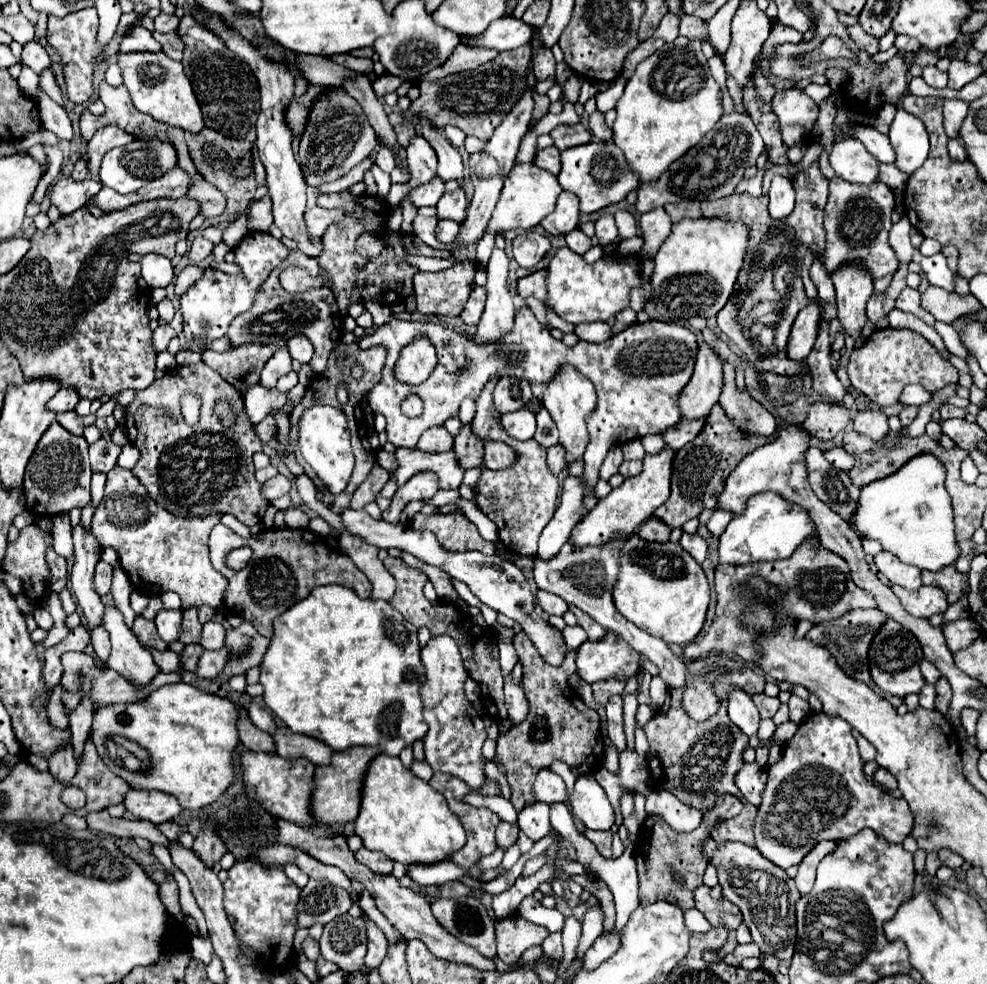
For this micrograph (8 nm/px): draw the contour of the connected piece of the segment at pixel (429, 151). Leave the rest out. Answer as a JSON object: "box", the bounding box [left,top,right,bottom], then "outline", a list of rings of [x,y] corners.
{"box":[407,136,437,188],"outline":[[[413,136],[407,146],[407,162],[409,162],[409,186],[417,188],[427,184],[437,174],[437,156],[431,144],[423,136]]]}

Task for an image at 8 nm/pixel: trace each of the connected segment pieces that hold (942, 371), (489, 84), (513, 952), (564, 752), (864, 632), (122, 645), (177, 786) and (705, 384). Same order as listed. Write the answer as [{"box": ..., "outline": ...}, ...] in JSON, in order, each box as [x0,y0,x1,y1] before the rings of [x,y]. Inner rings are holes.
[{"box":[849,328,959,408],"outline":[[[885,328],[875,330],[861,348],[855,348],[849,358],[849,380],[869,400],[881,408],[895,406],[907,384],[921,384],[929,392],[937,392],[949,384],[957,384],[959,372],[945,360],[937,348],[913,330]]]},{"box":[411,46,531,140],"outline":[[[531,46],[515,48],[511,52],[503,52],[495,60],[479,66],[479,70],[467,70],[461,74],[445,76],[441,80],[421,82],[421,96],[411,104],[411,112],[421,116],[431,116],[433,124],[445,128],[447,124],[461,128],[467,136],[477,136],[481,140],[489,140],[493,130],[501,124],[507,112],[517,104],[519,96],[525,92],[527,84],[527,62],[531,58]]]},{"box":[495,918,549,964],"outline":[[[511,918],[511,922],[495,922],[497,930],[497,954],[505,964],[515,964],[517,958],[531,946],[541,946],[549,936],[549,930],[527,922],[523,918]]]},{"box":[495,630,603,810],"outline":[[[523,630],[515,634],[513,644],[523,664],[523,686],[531,710],[521,724],[513,726],[499,738],[495,762],[503,764],[507,782],[511,786],[511,804],[515,810],[521,810],[523,806],[536,802],[531,792],[535,774],[549,768],[555,760],[565,762],[575,776],[593,774],[595,768],[601,768],[603,738],[599,734],[599,714],[577,700],[579,696],[567,684],[569,676],[575,672],[575,652],[569,652],[563,666],[555,668],[541,660],[537,648]]]},{"box":[807,608,887,690],"outline":[[[875,608],[875,610],[851,610],[845,616],[841,616],[839,620],[815,624],[809,630],[807,638],[811,638],[817,644],[823,644],[837,658],[839,666],[845,670],[847,676],[851,676],[855,680],[863,680],[867,686],[877,690],[875,682],[871,680],[869,668],[867,668],[867,650],[871,646],[871,640],[875,638],[875,632],[879,632],[879,628],[885,624],[885,620],[887,620],[887,614],[883,614],[879,608]]]},{"box":[103,606,159,686],"outline":[[[115,606],[105,608],[103,628],[111,634],[111,656],[107,666],[125,676],[135,686],[147,686],[159,672],[153,656],[141,648],[135,634],[125,626],[121,612]]]},{"box":[93,684,239,810],"outline":[[[169,684],[163,686],[155,692],[151,692],[143,702],[133,702],[133,704],[113,704],[109,708],[99,708],[93,714],[93,742],[97,746],[99,756],[105,760],[105,764],[127,780],[131,788],[145,788],[145,790],[161,790],[179,800],[179,804],[187,810],[201,810],[209,804],[213,804],[235,780],[233,772],[233,752],[239,746],[239,730],[237,730],[237,720],[239,720],[239,708],[229,700],[229,698],[219,698],[213,694],[205,694],[189,684]],[[111,736],[125,736],[127,740],[137,742],[143,746],[153,760],[153,768],[147,772],[129,772],[127,768],[115,764],[107,752],[107,740]]]},{"box":[679,342,723,418],"outline":[[[701,342],[695,360],[695,372],[679,396],[683,418],[703,418],[719,402],[723,388],[723,360],[707,344]]]}]

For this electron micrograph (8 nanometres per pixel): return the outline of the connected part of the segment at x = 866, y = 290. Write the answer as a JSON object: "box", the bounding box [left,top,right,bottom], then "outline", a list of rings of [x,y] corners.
{"box":[833,264,873,340],"outline":[[[847,264],[833,274],[833,284],[837,290],[837,320],[843,332],[853,340],[865,340],[865,304],[873,294],[871,276],[859,264]]]}

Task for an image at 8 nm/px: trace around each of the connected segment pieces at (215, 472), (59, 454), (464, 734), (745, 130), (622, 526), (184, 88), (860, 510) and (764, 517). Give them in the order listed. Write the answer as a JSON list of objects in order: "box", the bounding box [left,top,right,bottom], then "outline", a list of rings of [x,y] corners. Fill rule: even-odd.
[{"box":[125,362,267,526],"outline":[[[197,362],[191,366],[175,366],[169,372],[165,372],[163,378],[155,380],[145,390],[137,390],[135,400],[127,406],[127,418],[125,418],[125,432],[131,444],[135,444],[141,452],[139,462],[133,468],[133,474],[139,478],[139,482],[147,488],[153,500],[161,504],[165,510],[169,510],[175,516],[207,516],[213,512],[227,512],[233,514],[239,522],[247,526],[255,526],[263,520],[263,514],[267,510],[267,500],[263,498],[259,490],[259,482],[253,478],[253,452],[261,450],[259,438],[255,438],[255,432],[251,428],[251,422],[247,420],[245,406],[240,394],[231,384],[225,382],[219,374],[215,374],[211,368],[207,368],[204,362]],[[187,390],[193,390],[201,398],[199,422],[195,426],[187,426],[183,422],[181,410],[179,410],[179,396]],[[227,399],[233,411],[236,413],[235,426],[229,430],[223,430],[217,414],[213,412],[215,400]]]},{"box":[23,422,91,516],"outline":[[[53,422],[39,440],[35,454],[31,456],[25,470],[23,490],[27,498],[27,510],[35,516],[55,516],[71,512],[73,508],[85,508],[91,502],[89,482],[91,468],[87,460],[85,438],[73,436],[71,432],[63,430],[61,424]]]},{"box":[421,636,487,790],"outline":[[[451,636],[431,638],[429,644],[421,650],[421,662],[425,666],[425,682],[421,686],[423,714],[429,724],[429,732],[423,738],[425,742],[425,760],[435,772],[445,772],[455,778],[461,778],[473,790],[479,790],[485,782],[485,758],[481,746],[487,740],[487,730],[483,720],[477,716],[475,708],[467,702],[463,684],[469,678],[459,646]]]},{"box":[637,114,763,214],"outline":[[[723,114],[723,118],[715,124],[707,136],[693,146],[683,158],[675,160],[659,180],[651,184],[641,184],[637,190],[637,212],[645,214],[657,206],[665,206],[669,202],[681,200],[715,200],[731,194],[735,186],[741,182],[745,168],[753,166],[757,156],[763,152],[763,138],[759,136],[749,114]]]},{"box":[571,448,675,546],"outline":[[[663,448],[659,454],[645,454],[645,468],[639,476],[627,478],[619,488],[613,488],[613,492],[597,502],[597,506],[573,528],[571,538],[575,546],[601,546],[605,544],[613,532],[625,532],[631,534],[635,528],[647,520],[661,504],[667,502],[667,496],[671,492],[671,472],[673,472],[673,458],[675,450]]]},{"box":[119,52,203,132],"outline":[[[133,52],[133,54],[119,54],[119,66],[123,70],[125,86],[131,92],[133,104],[139,112],[153,116],[159,122],[179,126],[187,132],[201,132],[203,130],[203,114],[199,102],[193,94],[191,82],[183,72],[183,64],[171,60],[163,52],[149,54],[149,52]]]},{"box":[853,456,959,572],"outline":[[[915,456],[895,474],[861,488],[853,524],[863,538],[881,542],[883,550],[893,552],[901,562],[939,572],[939,568],[951,566],[959,558],[951,496],[943,482],[945,468],[935,456]]]},{"box":[719,492,821,566],"outline":[[[765,492],[763,496],[753,496],[743,514],[735,516],[725,532],[719,536],[719,564],[741,566],[759,560],[779,560],[789,558],[801,544],[809,542],[813,548],[821,546],[821,538],[809,512],[789,500],[775,496],[775,492]]]}]

